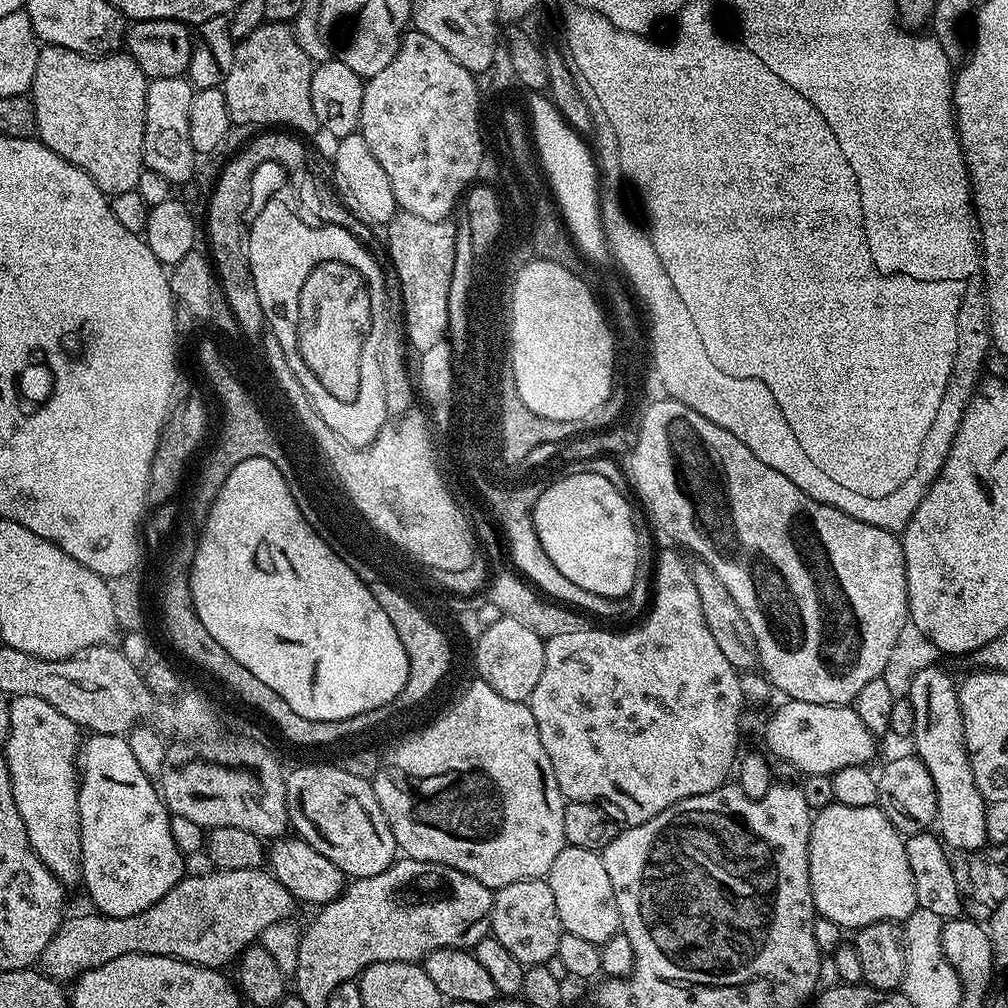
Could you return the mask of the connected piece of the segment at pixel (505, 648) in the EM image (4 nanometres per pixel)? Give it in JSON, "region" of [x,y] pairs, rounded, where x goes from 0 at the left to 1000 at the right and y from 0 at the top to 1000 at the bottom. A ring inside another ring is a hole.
{"region":[[[498,611],[470,637],[475,642],[470,659],[476,663],[476,674],[481,675],[498,690],[507,694],[523,695],[530,681],[534,681],[534,673],[538,673],[540,636],[541,632],[530,629],[530,625],[518,621],[518,617],[510,617],[510,613]]]}

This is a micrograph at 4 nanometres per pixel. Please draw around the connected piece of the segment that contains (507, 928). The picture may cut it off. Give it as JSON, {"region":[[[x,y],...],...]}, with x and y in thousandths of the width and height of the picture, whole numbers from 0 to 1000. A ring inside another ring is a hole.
{"region":[[[543,872],[506,875],[506,879],[491,882],[488,891],[488,920],[486,927],[494,935],[498,935],[498,938],[502,938],[502,942],[506,942],[506,946],[510,946],[510,950],[514,950],[516,956],[521,958],[543,956],[546,950],[552,948],[554,935],[560,924],[560,920],[556,917],[554,911],[554,899],[550,899],[550,886],[547,885]]]}

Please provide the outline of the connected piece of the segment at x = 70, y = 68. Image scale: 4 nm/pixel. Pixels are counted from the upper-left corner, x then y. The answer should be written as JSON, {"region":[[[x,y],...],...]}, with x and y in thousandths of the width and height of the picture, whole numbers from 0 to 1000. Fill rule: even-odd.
{"region":[[[53,44],[41,47],[38,65],[34,69],[34,81],[30,98],[36,107],[36,135],[40,142],[45,143],[54,153],[65,157],[73,165],[77,165],[90,177],[96,185],[101,188],[103,193],[110,196],[117,192],[125,192],[132,189],[137,181],[137,173],[142,171],[143,166],[143,118],[145,117],[145,89],[147,88],[148,78],[133,62],[133,58],[126,54],[108,54],[106,56],[83,56],[73,50],[59,48]]]}

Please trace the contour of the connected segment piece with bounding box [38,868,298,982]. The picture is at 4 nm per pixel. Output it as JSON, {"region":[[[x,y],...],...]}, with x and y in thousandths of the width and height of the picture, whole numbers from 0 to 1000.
{"region":[[[262,861],[248,863],[207,864],[207,869],[184,868],[149,903],[129,907],[129,911],[68,908],[50,931],[39,959],[45,968],[57,974],[74,973],[90,960],[100,960],[113,950],[129,946],[171,948],[201,960],[221,961],[238,945],[251,939],[270,916],[280,915],[296,901],[289,886]]]}

